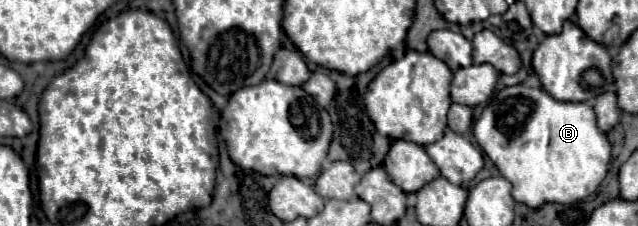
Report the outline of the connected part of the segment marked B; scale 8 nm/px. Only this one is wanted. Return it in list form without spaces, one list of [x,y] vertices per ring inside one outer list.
[[[523,84],[503,88],[485,106],[481,118],[473,126],[477,144],[499,168],[513,190],[513,198],[529,208],[541,208],[543,204],[573,204],[591,196],[605,180],[611,160],[611,144],[607,136],[597,128],[595,112],[585,102],[559,102],[551,98],[543,88],[529,88]]]

